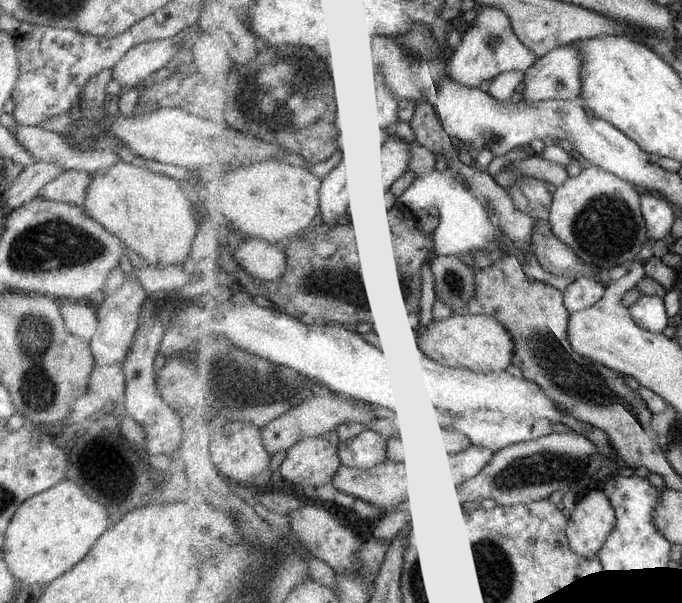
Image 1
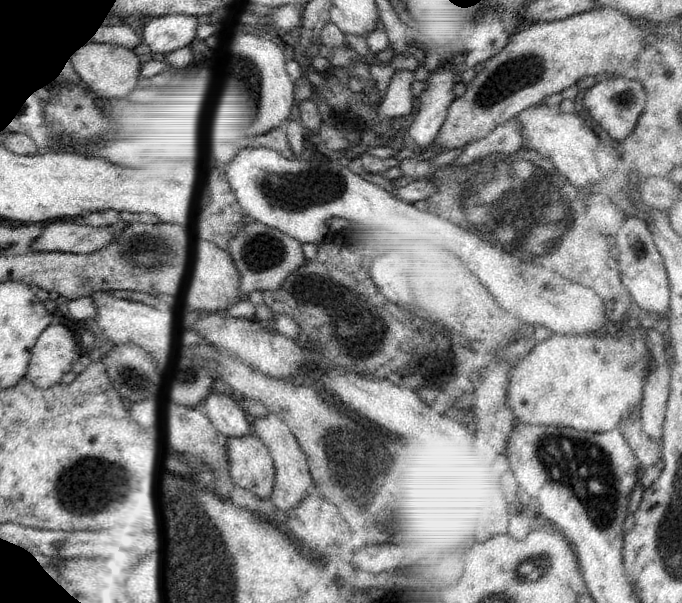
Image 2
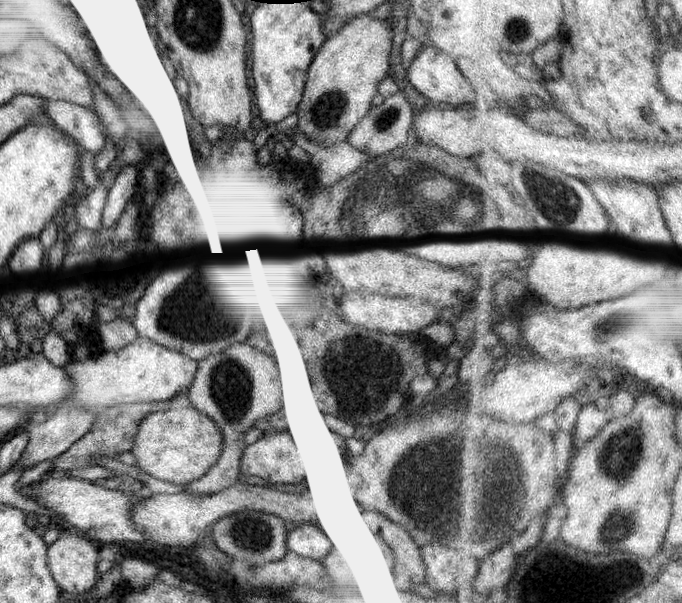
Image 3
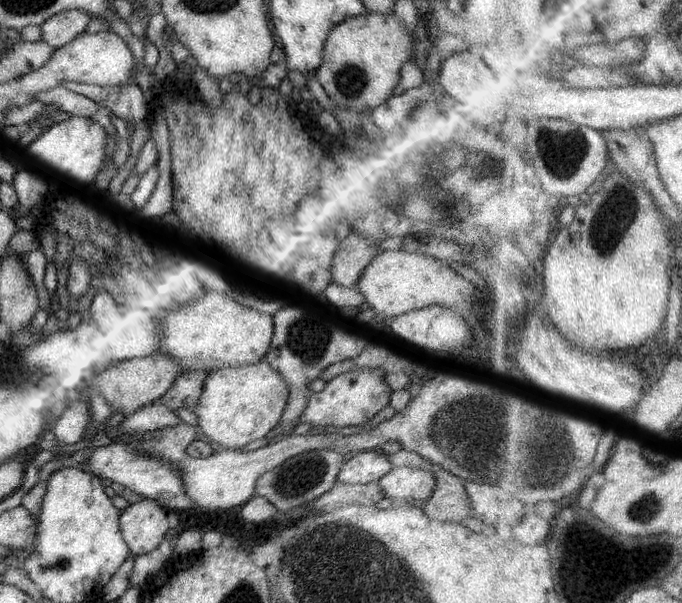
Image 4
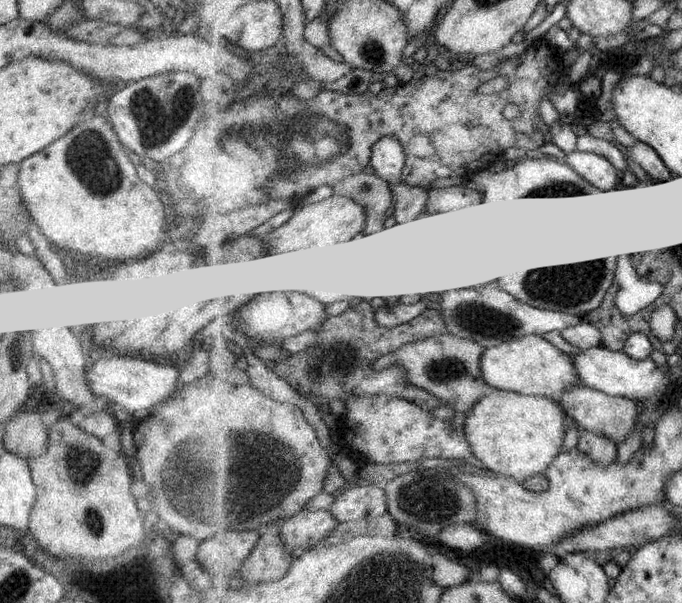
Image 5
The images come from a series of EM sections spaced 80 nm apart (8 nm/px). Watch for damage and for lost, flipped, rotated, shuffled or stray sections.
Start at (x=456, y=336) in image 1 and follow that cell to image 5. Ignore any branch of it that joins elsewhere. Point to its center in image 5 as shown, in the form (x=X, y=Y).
(x=511, y=434)

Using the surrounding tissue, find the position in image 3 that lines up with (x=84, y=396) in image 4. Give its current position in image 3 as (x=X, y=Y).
(x=19, y=436)

